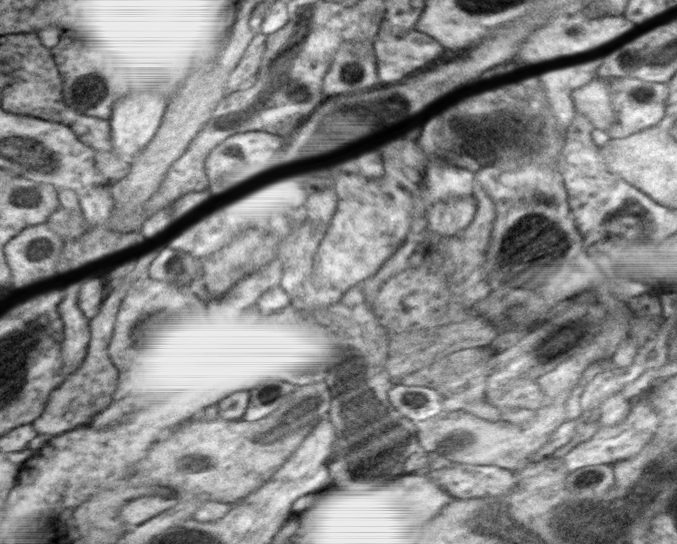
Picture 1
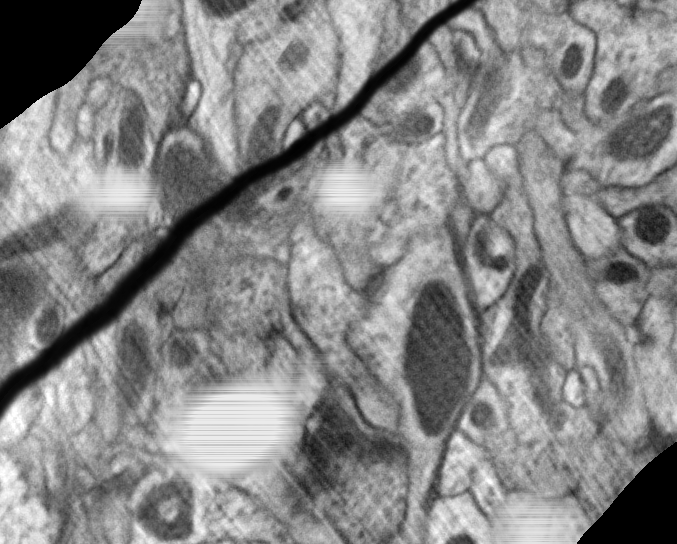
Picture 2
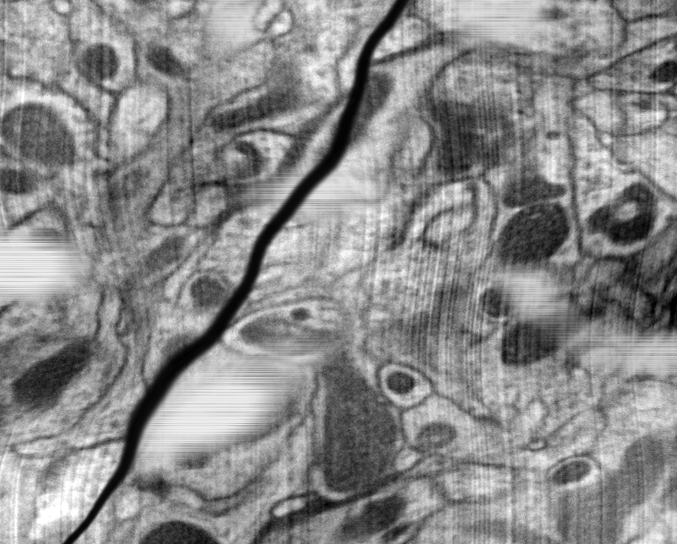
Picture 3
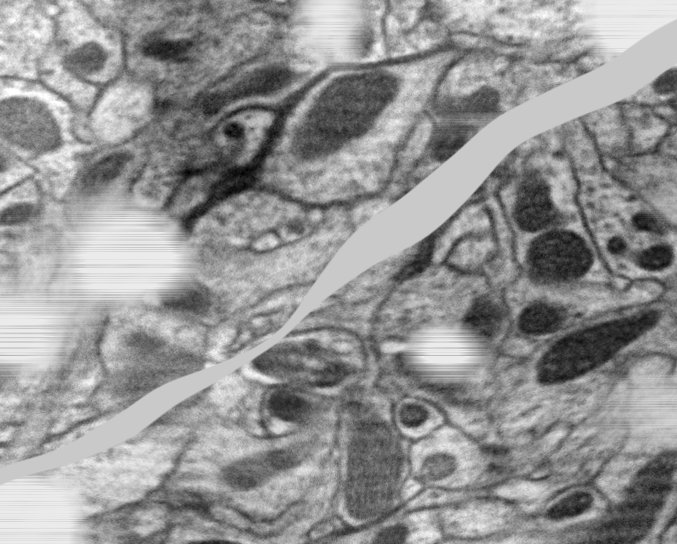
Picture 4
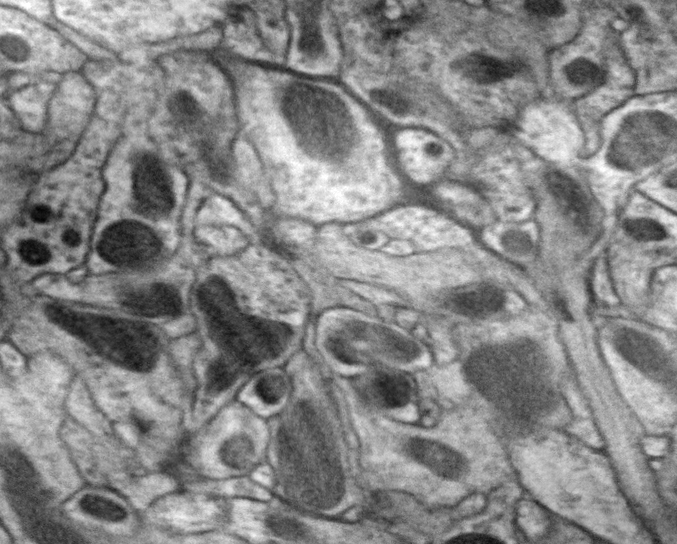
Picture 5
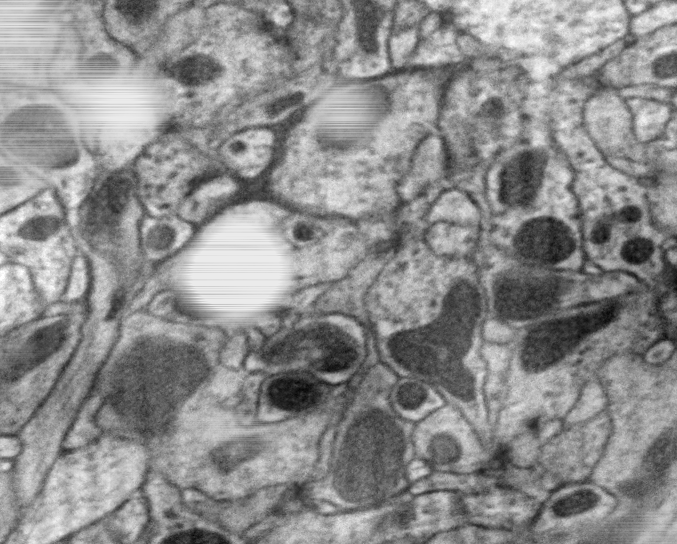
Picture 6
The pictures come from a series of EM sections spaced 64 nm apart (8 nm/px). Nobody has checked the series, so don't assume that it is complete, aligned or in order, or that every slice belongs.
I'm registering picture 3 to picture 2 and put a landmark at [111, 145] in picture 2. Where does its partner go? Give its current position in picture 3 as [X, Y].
[387, 534]

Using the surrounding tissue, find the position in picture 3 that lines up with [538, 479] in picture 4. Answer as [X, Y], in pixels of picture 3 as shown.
[536, 450]

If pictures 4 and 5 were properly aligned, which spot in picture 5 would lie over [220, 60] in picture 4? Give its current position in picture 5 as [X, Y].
[452, 80]

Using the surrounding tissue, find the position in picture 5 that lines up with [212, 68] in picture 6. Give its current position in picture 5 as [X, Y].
[463, 65]

